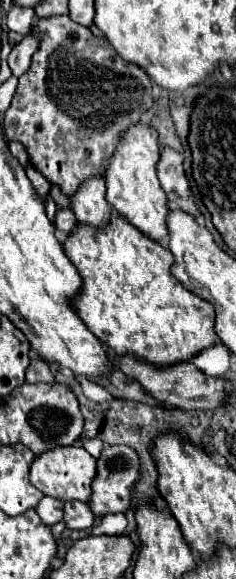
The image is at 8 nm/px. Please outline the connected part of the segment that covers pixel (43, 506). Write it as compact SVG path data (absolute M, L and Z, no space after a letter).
M43 497L39 501L39 505L35 507L35 511L41 517L41 521L49 527L63 519L63 503L59 499L53 499L53 497Z

